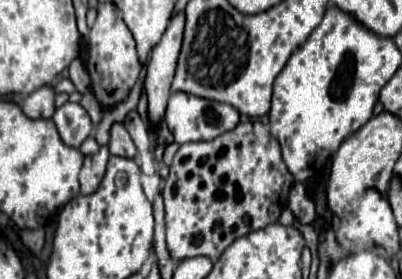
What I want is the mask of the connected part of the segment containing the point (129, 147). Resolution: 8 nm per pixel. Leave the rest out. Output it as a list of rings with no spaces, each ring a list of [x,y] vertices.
[[[115,123],[115,125],[111,127],[109,151],[111,151],[111,155],[125,157],[125,159],[135,159],[135,157],[137,157],[135,143],[133,143],[133,139],[129,137],[127,129],[125,129],[121,123]]]

